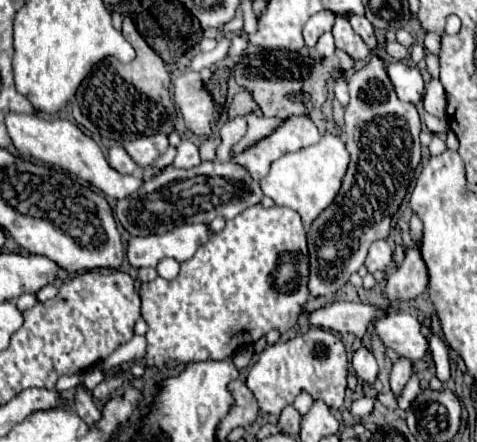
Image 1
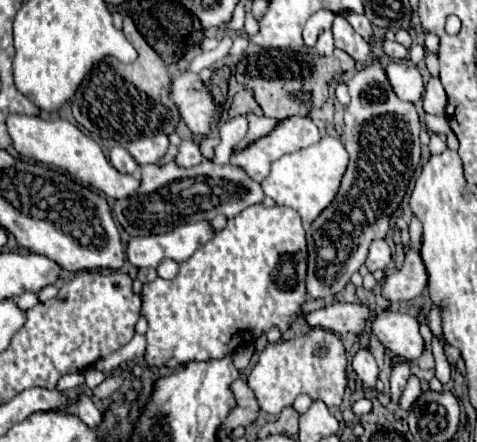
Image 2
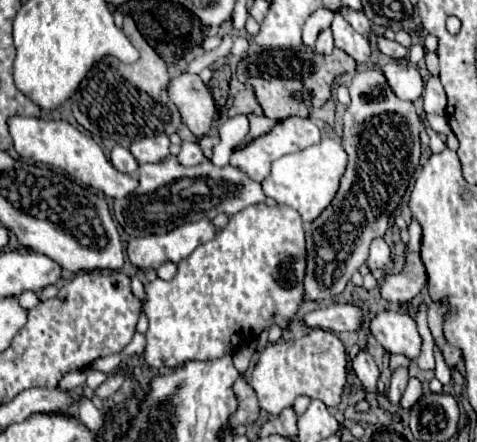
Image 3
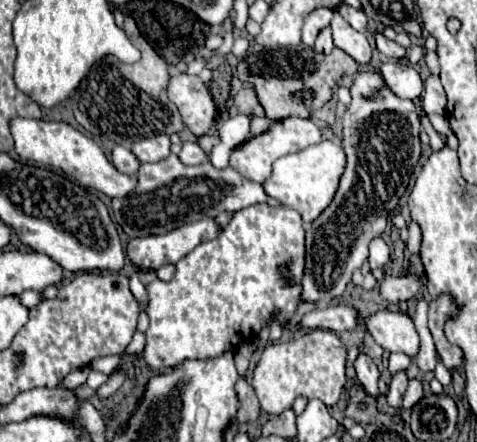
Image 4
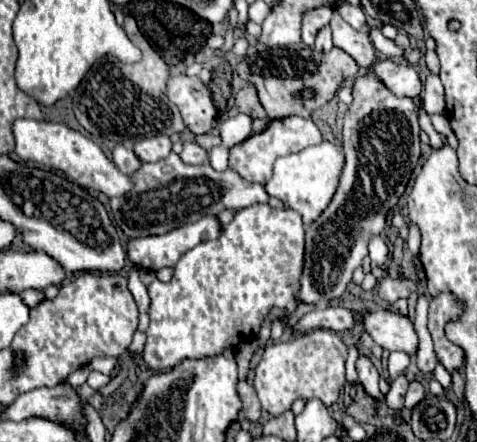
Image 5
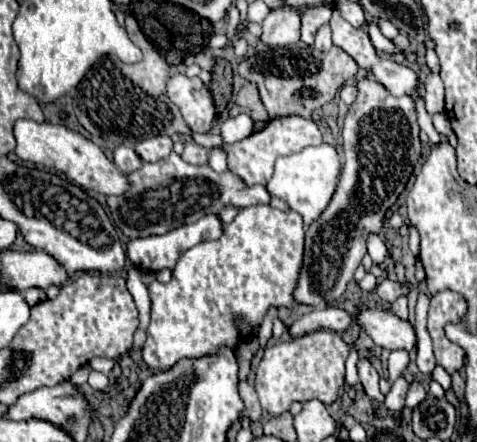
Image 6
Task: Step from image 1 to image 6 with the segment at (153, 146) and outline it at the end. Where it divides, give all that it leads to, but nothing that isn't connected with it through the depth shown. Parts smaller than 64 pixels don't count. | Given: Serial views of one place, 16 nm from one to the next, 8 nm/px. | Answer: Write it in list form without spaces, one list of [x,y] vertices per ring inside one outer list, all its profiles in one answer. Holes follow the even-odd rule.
[[[160,134],[160,136],[138,142],[134,146],[134,150],[144,162],[158,162],[158,160],[166,158],[172,152],[172,140],[170,140],[170,136]]]

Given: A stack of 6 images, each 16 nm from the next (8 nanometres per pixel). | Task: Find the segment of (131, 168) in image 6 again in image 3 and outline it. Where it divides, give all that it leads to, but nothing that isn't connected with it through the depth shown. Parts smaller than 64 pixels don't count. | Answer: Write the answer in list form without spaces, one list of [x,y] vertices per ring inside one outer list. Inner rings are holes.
[[[114,146],[110,152],[110,162],[112,166],[122,172],[122,174],[136,174],[138,172],[138,162],[134,160],[134,156],[124,148],[124,146]]]

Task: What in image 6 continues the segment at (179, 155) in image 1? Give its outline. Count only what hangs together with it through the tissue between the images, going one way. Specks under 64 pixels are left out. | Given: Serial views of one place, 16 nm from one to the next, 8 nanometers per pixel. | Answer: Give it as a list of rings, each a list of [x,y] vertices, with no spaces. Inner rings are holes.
[[[186,142],[184,144],[184,152],[182,152],[182,160],[188,164],[206,164],[208,162],[208,154],[210,150],[198,146],[196,142]]]

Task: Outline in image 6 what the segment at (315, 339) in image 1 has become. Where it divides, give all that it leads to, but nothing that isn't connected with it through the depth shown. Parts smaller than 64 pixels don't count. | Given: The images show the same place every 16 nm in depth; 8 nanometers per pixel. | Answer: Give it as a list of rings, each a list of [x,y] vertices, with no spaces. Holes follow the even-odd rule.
[[[316,330],[286,344],[278,342],[274,346],[266,346],[254,378],[254,388],[258,392],[262,408],[268,414],[280,416],[296,400],[306,402],[318,398],[326,406],[336,402],[338,392],[344,386],[346,356],[348,356],[348,346],[344,344],[340,334],[332,330]]]

